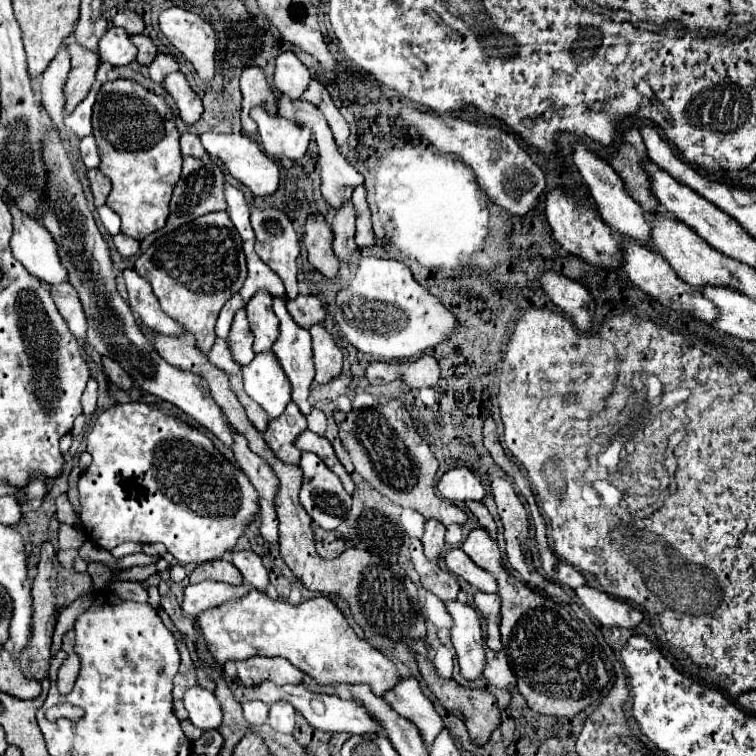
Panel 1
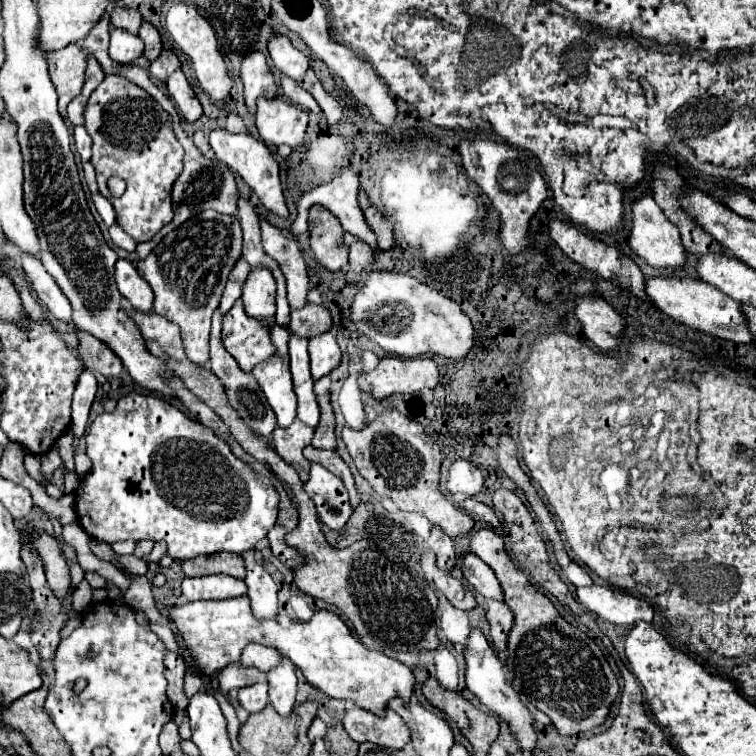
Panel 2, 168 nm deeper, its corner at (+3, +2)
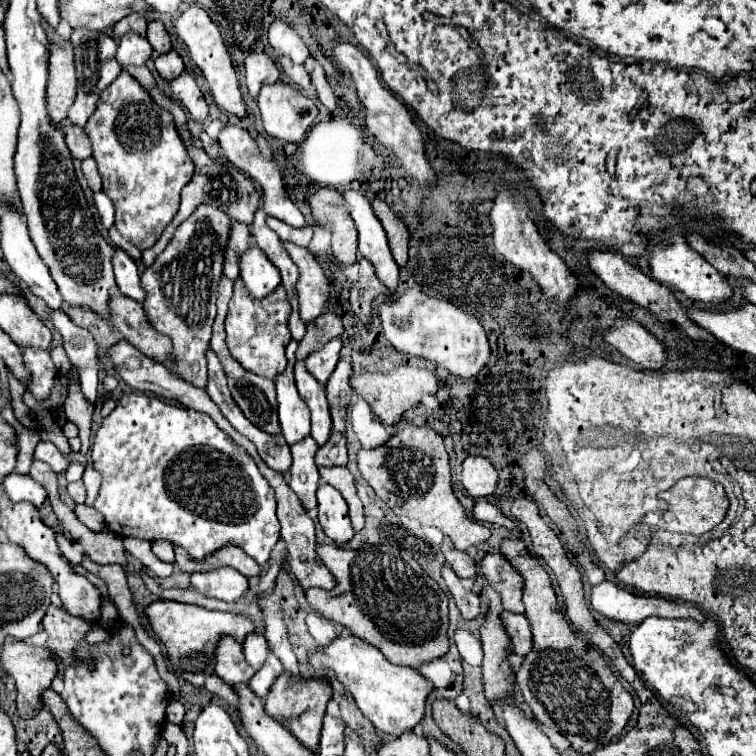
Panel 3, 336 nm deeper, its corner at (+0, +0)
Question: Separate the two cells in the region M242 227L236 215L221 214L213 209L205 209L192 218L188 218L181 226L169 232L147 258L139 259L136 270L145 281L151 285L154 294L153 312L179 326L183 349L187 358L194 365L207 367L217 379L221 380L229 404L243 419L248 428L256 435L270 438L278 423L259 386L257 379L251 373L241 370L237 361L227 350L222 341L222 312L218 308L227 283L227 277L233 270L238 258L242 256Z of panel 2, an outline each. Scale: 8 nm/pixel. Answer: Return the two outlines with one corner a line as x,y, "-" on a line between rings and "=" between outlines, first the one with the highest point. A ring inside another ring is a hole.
205,209
169,232
147,258
136,263
139,276
153,289
153,312
179,326
183,349
194,365
208,365
213,311
220,305
229,273
242,256
242,243
236,215
=
219,308
213,311
209,346
210,359
207,368
217,376
217,379
221,380
225,390
224,393
226,398
229,399
230,406
235,409
247,427
253,430
253,433
265,438
270,438
273,430
278,428
275,414
265,397
265,393
259,386
257,379
255,379
251,373
241,370
235,358
225,349
225,345
222,341
222,312

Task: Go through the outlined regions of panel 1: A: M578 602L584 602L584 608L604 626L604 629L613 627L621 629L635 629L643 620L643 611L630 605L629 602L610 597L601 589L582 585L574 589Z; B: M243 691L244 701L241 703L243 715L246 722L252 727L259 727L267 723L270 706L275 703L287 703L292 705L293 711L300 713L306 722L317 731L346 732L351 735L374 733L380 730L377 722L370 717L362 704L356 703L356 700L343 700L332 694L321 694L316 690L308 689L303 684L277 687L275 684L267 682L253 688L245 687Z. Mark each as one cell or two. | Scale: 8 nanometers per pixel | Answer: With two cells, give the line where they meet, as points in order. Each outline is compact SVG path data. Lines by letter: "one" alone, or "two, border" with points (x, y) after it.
A: one
B: two, border (244, 700), (259, 699), (269, 706)

